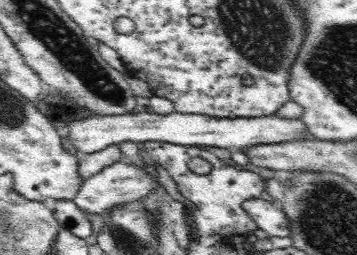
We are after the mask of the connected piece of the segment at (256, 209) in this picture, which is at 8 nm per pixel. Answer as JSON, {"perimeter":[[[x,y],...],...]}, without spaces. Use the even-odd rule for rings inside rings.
{"perimeter":[[[245,200],[242,209],[252,218],[258,230],[267,236],[287,237],[287,217],[281,209],[266,200]]]}

